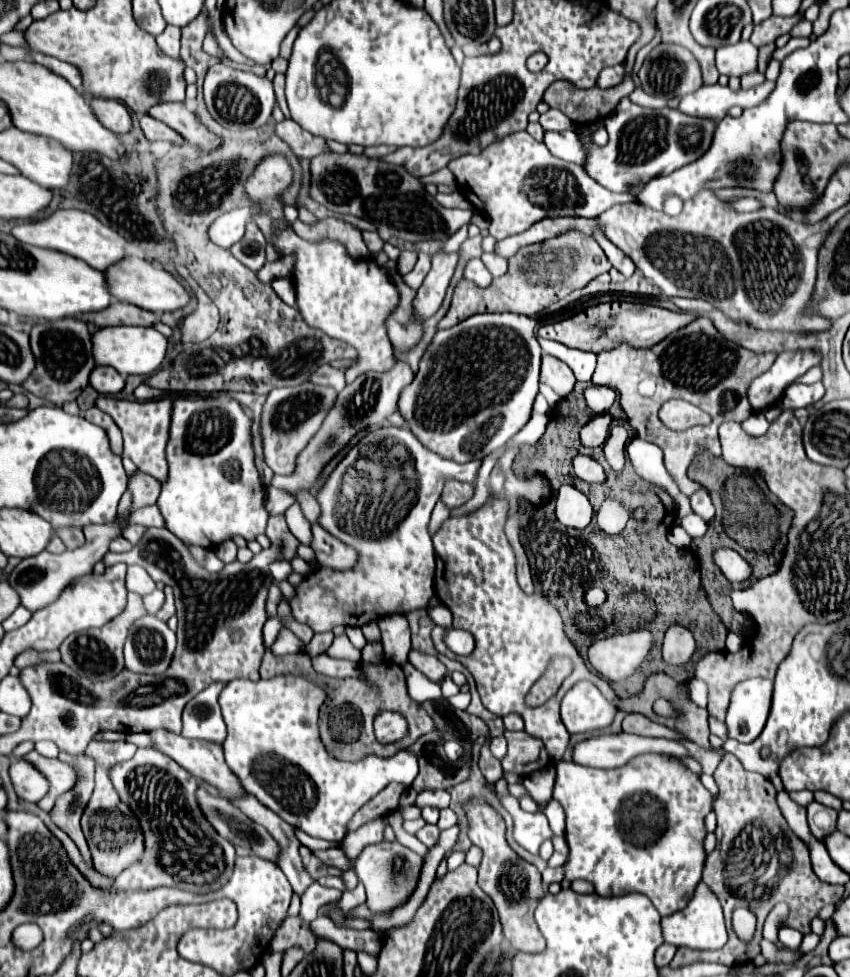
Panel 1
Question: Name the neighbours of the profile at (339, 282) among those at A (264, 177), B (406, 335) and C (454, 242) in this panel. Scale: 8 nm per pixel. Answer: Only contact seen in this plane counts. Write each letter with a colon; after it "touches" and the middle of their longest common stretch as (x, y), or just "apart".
A: touches (272, 236)
B: touches (391, 312)
C: apart

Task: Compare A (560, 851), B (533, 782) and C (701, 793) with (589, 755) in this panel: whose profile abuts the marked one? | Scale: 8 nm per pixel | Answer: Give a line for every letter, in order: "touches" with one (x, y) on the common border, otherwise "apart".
A: apart
B: apart
C: touches (598, 767)

